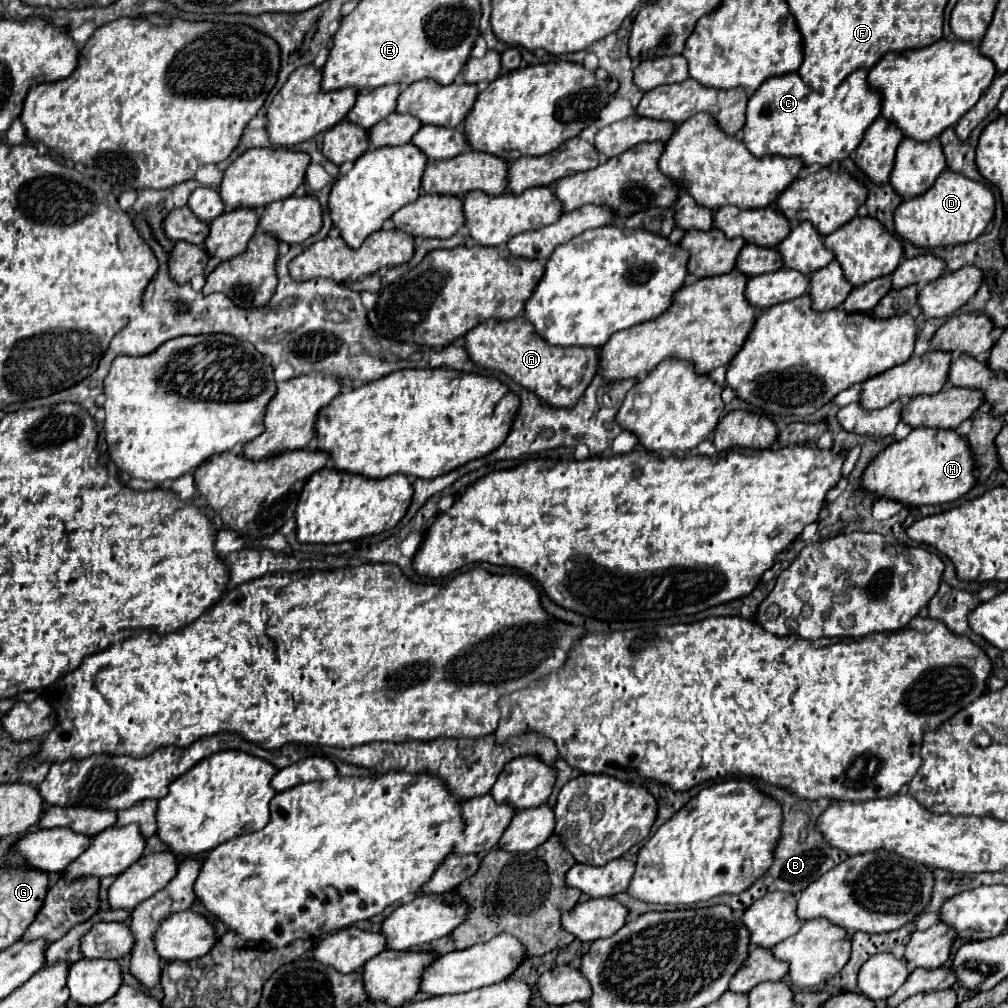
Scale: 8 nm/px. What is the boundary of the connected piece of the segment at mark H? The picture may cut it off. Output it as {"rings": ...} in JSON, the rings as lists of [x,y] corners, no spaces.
{"rings":[[[916,428],[912,430],[904,440],[892,442],[882,454],[878,454],[878,460],[874,460],[868,470],[864,472],[862,486],[882,498],[892,498],[910,506],[922,506],[922,504],[944,504],[952,502],[966,492],[972,490],[976,484],[974,476],[974,456],[972,448],[966,440],[966,436],[960,436],[956,430],[940,430],[940,428]]]}

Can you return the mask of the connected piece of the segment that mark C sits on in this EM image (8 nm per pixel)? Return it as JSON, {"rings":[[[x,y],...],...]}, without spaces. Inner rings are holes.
{"rings":[[[790,72],[786,76],[768,78],[748,100],[748,112],[746,112],[746,124],[742,128],[742,142],[748,146],[748,150],[756,156],[796,156],[802,158],[806,166],[820,164],[820,166],[832,166],[836,162],[842,162],[850,156],[850,152],[862,142],[862,136],[866,128],[880,116],[880,96],[868,88],[868,72],[852,72],[840,88],[834,90],[834,94],[824,92],[812,92],[802,80],[798,72]]]}

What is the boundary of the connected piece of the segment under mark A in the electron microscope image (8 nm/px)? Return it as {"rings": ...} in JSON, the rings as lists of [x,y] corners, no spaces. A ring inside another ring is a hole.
{"rings":[[[524,316],[512,320],[484,320],[466,334],[466,350],[474,364],[486,370],[504,372],[554,408],[572,408],[598,374],[596,364],[600,364],[600,348],[550,346],[536,336],[536,330],[524,320]]]}

